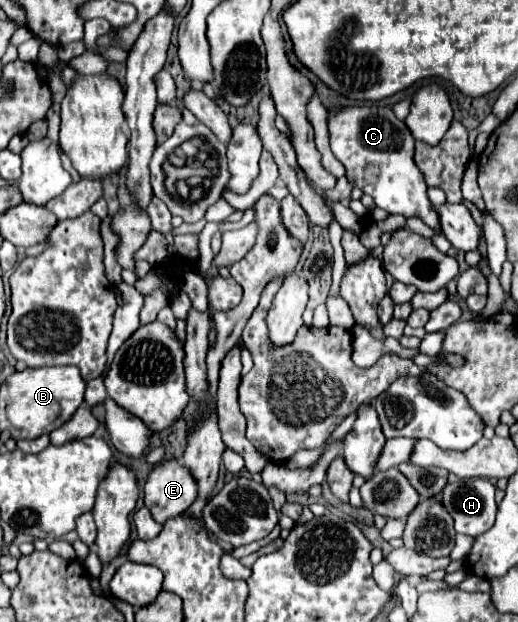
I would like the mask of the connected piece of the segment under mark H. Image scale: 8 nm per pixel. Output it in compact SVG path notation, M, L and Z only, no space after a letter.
M451 479L441 495L443 507L451 513L455 521L455 531L477 537L485 533L495 523L497 503L495 503L495 485L489 479Z

